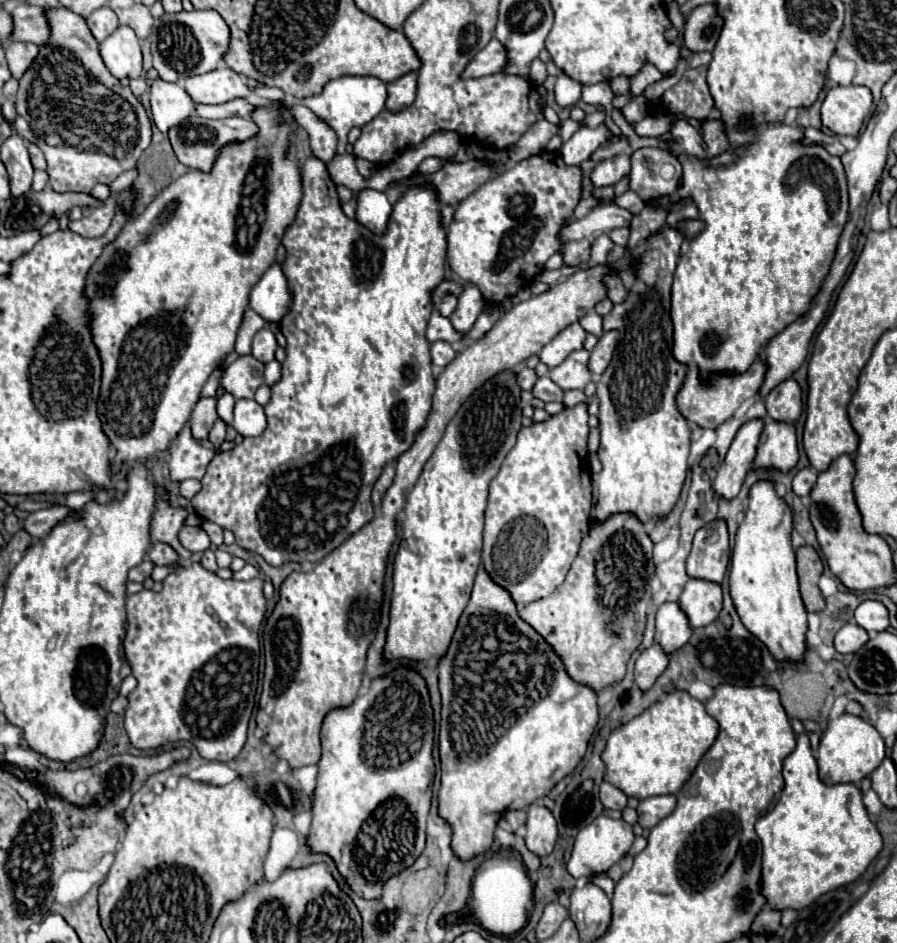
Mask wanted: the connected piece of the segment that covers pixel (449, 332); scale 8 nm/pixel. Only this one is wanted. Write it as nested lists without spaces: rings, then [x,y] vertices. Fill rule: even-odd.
[[[437,311],[431,313],[429,325],[427,325],[427,341],[447,341],[447,343],[459,343],[459,333],[453,329],[451,321],[447,317],[441,317]]]

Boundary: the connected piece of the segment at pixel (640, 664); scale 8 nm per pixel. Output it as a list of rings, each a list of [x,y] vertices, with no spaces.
[[[657,643],[653,647],[645,649],[639,659],[635,661],[635,683],[641,691],[649,691],[651,685],[657,681],[657,677],[667,669],[669,657],[661,651]]]

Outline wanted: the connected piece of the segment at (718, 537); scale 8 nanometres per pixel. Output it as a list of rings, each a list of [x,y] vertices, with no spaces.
[[[721,519],[701,527],[695,533],[693,549],[687,557],[687,575],[709,583],[721,583],[729,565],[729,535]]]

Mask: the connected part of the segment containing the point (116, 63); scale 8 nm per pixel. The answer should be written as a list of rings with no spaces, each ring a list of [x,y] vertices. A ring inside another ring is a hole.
[[[117,27],[101,45],[101,57],[117,79],[133,79],[141,75],[141,45],[131,27]]]

